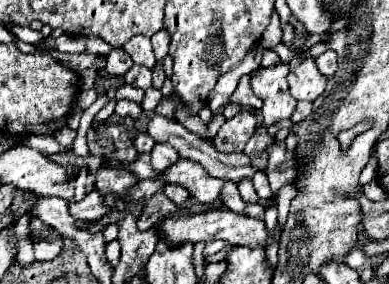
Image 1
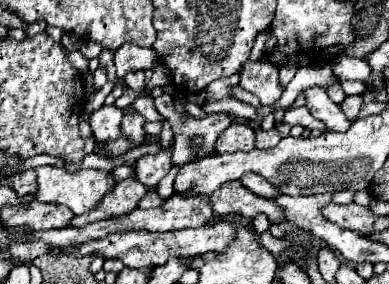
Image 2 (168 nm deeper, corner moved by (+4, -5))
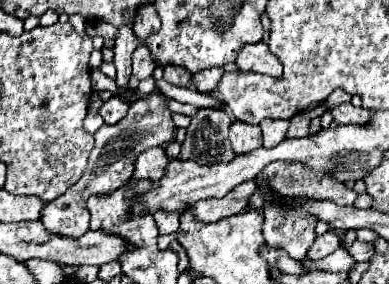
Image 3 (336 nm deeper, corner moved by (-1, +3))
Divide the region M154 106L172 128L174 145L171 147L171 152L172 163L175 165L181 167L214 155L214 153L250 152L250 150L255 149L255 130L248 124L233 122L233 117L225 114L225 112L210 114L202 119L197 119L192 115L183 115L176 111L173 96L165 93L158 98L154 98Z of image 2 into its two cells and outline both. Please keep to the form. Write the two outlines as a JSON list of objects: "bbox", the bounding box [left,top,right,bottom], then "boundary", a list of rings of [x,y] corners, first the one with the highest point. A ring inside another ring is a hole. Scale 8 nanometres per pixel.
[{"bbox":[154,93,233,167],"boundary":[[[163,93],[162,96],[154,98],[154,106],[172,128],[174,134],[174,145],[171,147],[172,163],[180,165],[180,167],[214,155],[216,139],[233,123],[233,117],[225,114],[225,112],[210,114],[202,119],[197,119],[192,117],[192,115],[183,115],[176,111],[173,104],[173,96],[170,94]]]},{"bbox":[215,122,255,153],"boundary":[[[233,122],[215,143],[215,153],[250,152],[255,149],[255,130],[248,124]]]}]

